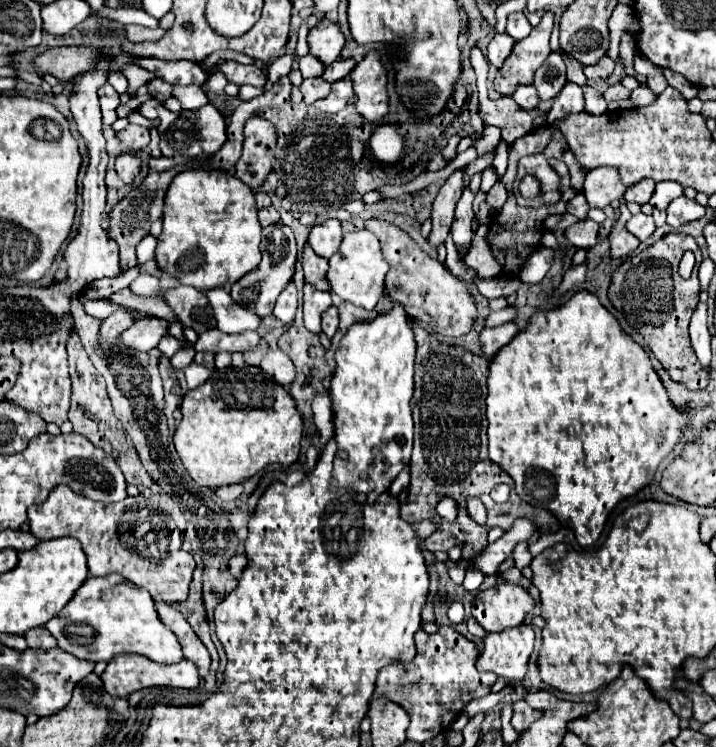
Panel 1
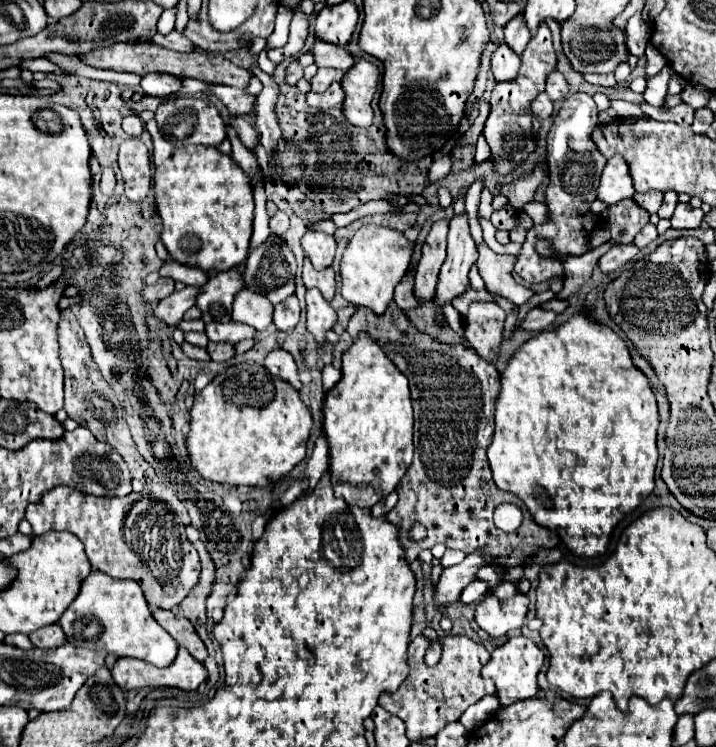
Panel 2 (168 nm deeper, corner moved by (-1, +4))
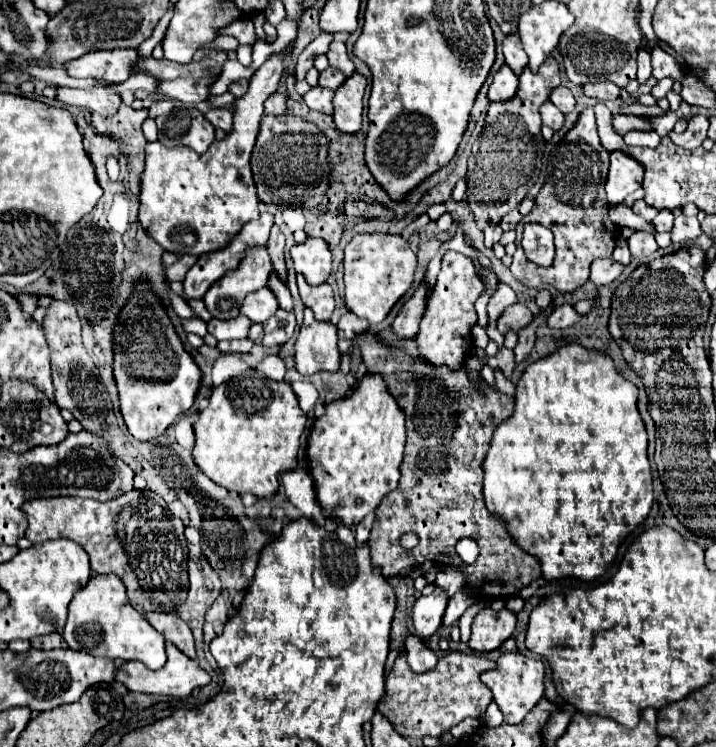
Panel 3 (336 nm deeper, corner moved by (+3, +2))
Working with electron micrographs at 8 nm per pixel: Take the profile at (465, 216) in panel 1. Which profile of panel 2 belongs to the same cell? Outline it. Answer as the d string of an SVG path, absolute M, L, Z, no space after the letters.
M466 213L456 215L450 221L448 255L446 255L444 265L442 265L438 289L436 289L436 297L434 297L436 323L440 323L440 325L446 323L442 307L466 293L466 289L470 285L468 273L470 273L472 265L476 263L476 259L478 259L478 249L476 249L472 235L470 235L468 217L466 217Z

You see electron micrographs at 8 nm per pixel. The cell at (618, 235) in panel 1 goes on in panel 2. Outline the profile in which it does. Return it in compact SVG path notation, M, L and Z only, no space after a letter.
M630 243L630 245L614 245L606 255L602 255L598 259L598 269L602 273L614 273L616 269L630 263L638 255L638 251L640 249L634 243Z

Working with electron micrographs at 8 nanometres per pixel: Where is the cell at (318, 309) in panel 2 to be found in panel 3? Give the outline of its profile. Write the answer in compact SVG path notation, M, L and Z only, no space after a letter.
M306 307L300 335L296 339L296 369L302 375L312 375L316 371L336 371L340 365L336 341L336 325L330 321L316 321L312 311Z

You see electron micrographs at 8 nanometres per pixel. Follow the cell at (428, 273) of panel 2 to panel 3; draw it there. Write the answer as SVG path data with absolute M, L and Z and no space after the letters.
M422 281L418 285L418 289L414 291L412 299L406 301L406 305L398 311L392 327L394 333L398 333L400 337L414 337L418 333L418 325L422 321L422 315L426 311L426 301L428 301L428 285L426 281Z

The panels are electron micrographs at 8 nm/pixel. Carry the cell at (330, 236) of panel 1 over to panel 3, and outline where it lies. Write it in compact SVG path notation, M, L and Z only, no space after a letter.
M306 239L302 245L290 249L296 273L302 273L308 285L320 285L328 279L332 269L332 255L324 239Z

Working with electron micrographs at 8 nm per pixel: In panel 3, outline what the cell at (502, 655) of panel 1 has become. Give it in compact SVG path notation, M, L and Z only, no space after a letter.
M502 653L496 659L494 671L484 671L480 675L482 683L494 693L494 701L498 703L500 711L504 713L504 723L518 725L524 715L540 701L544 695L544 663L536 659L528 659L522 653Z

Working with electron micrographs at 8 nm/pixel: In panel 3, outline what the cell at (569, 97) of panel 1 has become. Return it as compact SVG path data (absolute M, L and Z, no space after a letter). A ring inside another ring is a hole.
M586 107L574 127L564 135L560 143L554 145L548 163L546 183L540 189L532 211L516 225L516 253L510 265L512 275L526 287L542 287L554 285L558 291L574 291L588 279L590 263L598 257L612 257L612 249L616 243L618 229L612 231L612 237L606 231L606 225L612 223L608 219L608 201L604 193L604 181L608 175L608 151L600 145L594 109ZM524 223L540 223L554 233L556 245L556 259L552 267L542 269L526 259L522 251L522 227Z

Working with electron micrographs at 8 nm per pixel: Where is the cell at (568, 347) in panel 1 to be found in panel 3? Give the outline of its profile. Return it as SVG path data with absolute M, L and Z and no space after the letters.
M570 343L570 345L560 347L558 351L550 353L548 357L542 357L536 363L528 365L528 369L520 375L520 379L516 383L516 393L514 393L514 413L512 413L512 417L508 417L506 421L502 421L496 427L496 433L492 437L492 445L490 445L486 459L484 459L486 507L492 513L504 517L508 531L512 533L512 537L516 539L516 543L522 549L526 549L528 553L532 553L540 559L542 575L546 581L554 581L554 579L562 579L562 577L578 577L584 581L592 581L606 571L606 567L614 561L616 549L622 543L622 539L646 519L646 515L652 507L652 501L654 501L654 497L652 497L652 473L650 473L646 447L648 447L646 427L644 427L644 421L638 413L638 387L634 383L630 383L628 379L624 379L616 371L612 357L608 357L600 351Z

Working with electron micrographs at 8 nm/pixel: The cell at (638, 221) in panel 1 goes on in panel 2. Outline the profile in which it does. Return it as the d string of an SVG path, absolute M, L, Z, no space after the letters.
M648 223L638 235L636 235L636 239L634 239L634 245L638 247L638 249L644 249L644 247L648 247L654 239L658 237L658 231L656 231L656 227L652 225L652 223Z

